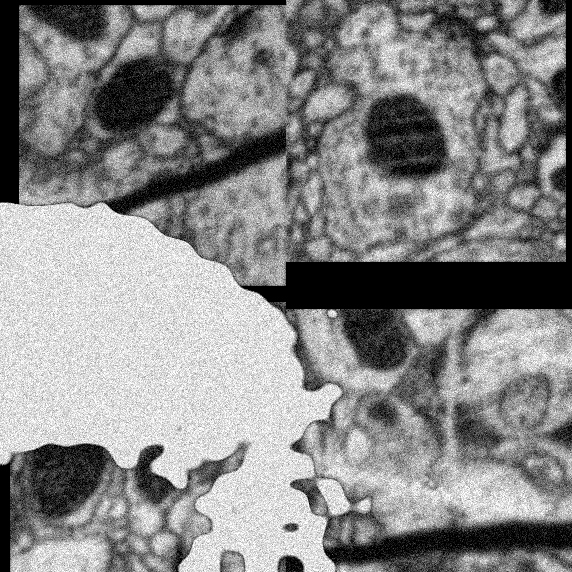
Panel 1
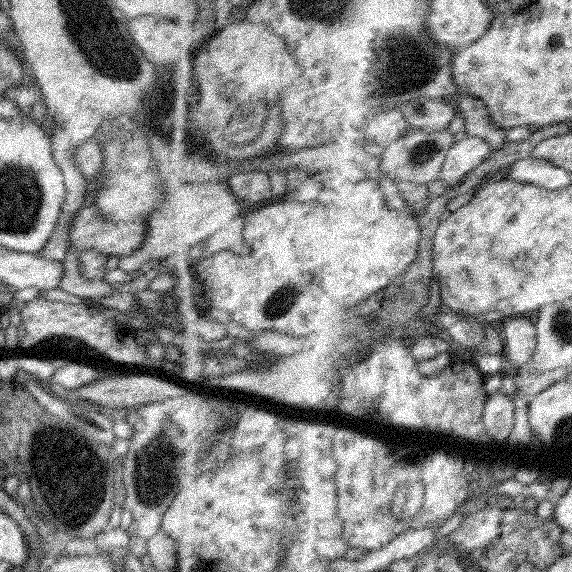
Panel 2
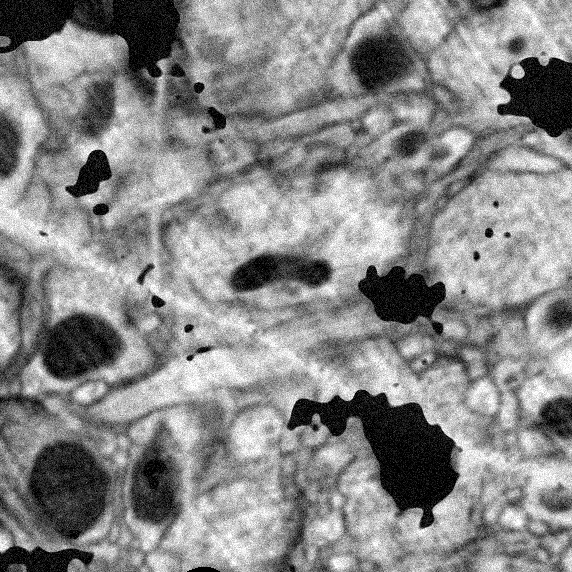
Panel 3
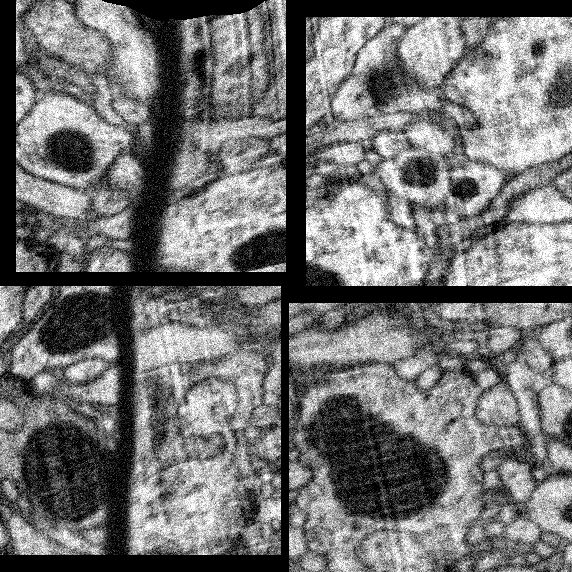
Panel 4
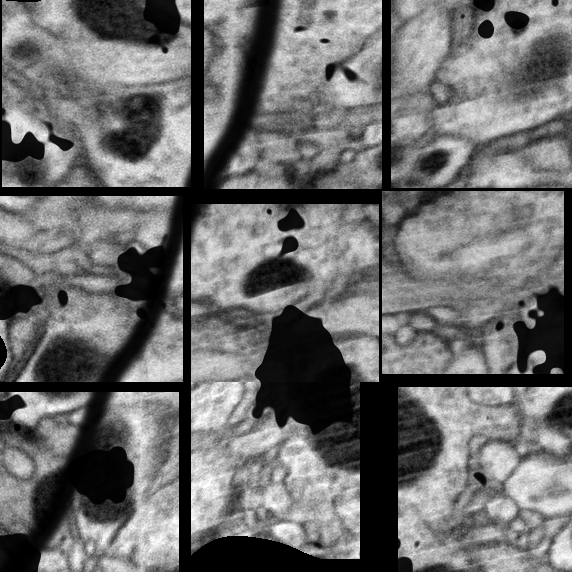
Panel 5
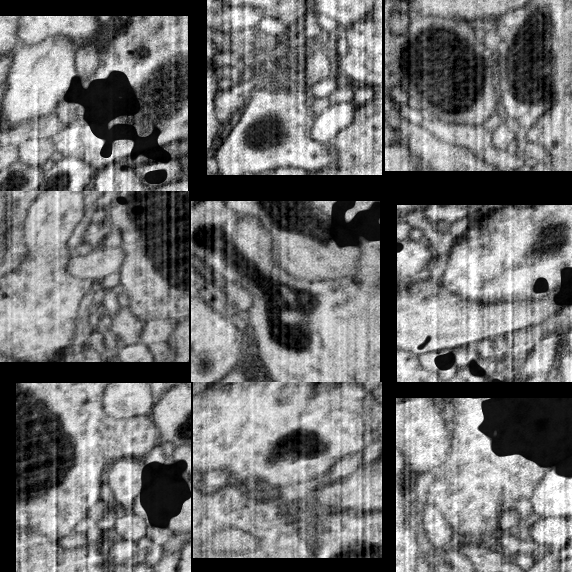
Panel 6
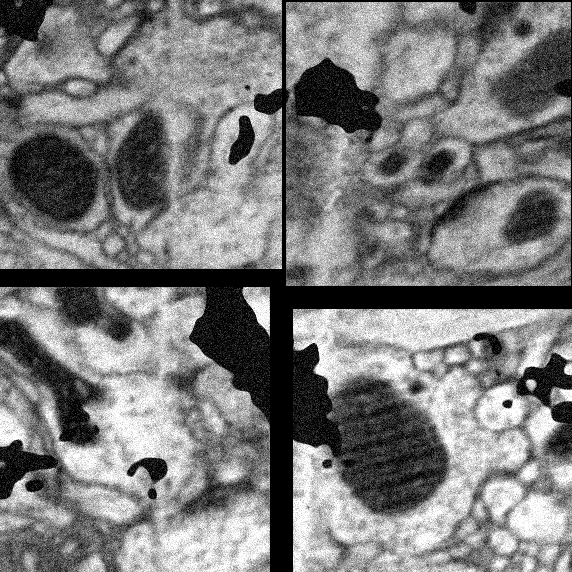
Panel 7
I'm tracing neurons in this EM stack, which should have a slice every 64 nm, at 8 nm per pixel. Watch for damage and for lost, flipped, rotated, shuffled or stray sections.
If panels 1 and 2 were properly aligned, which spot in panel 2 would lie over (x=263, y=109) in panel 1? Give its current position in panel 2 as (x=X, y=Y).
(x=550, y=87)

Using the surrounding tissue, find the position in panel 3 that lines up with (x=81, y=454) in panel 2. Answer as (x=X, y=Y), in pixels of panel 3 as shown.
(x=84, y=468)

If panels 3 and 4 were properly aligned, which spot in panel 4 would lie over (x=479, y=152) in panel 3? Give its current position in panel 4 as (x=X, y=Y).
(x=511, y=195)

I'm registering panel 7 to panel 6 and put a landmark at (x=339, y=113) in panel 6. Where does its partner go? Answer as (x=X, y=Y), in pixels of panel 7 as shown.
(x=128, y=25)

